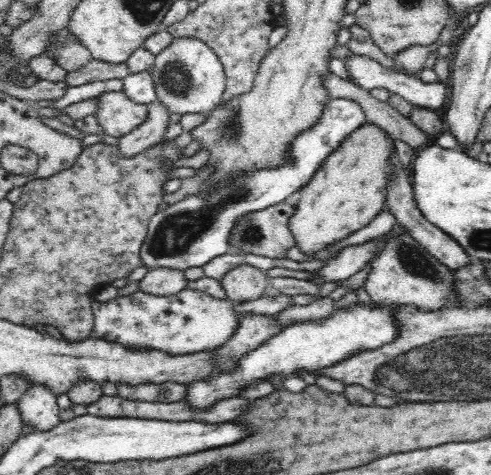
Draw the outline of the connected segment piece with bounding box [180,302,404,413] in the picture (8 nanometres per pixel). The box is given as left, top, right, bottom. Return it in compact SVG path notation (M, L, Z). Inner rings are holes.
M356 302L350 308L334 308L324 318L296 322L281 328L278 334L264 340L254 350L246 352L232 370L212 370L213 372L202 380L184 384L186 392L182 403L196 413L209 411L216 403L224 399L238 398L242 392L252 385L261 382L284 382L289 378L300 376L307 386L316 384L318 368L332 366L340 360L346 360L352 354L373 351L381 346L393 343L401 333L401 324L397 320L397 312L404 306L394 304L377 304Z

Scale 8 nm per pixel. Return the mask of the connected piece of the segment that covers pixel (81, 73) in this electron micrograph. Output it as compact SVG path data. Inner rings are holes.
M92 59L86 66L78 70L67 72L65 82L69 86L82 86L90 82L112 80L112 78L126 78L130 69L126 63L112 64Z

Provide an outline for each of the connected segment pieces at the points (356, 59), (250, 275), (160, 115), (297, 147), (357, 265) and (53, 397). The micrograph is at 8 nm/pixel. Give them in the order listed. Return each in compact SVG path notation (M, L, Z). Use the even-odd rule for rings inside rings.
M351 54L350 56L346 56L346 58L342 58L342 61L347 71L348 80L365 91L370 92L375 88L386 88L391 93L411 102L413 106L416 105L433 111L438 111L438 109L446 107L446 85L442 83L421 82L416 76L388 68L368 56Z
M238 264L228 270L219 281L228 299L233 302L246 302L263 296L269 277L267 272L260 268Z
M151 103L147 106L146 121L119 139L118 148L121 154L134 156L160 144L165 138L170 123L170 111L161 103Z
M342 98L329 100L322 115L308 131L303 131L289 143L284 165L253 169L250 173L218 182L216 186L206 185L200 192L158 211L150 219L147 240L144 240L141 248L143 266L149 270L160 267L185 271L187 268L204 266L213 258L230 252L230 238L246 215L280 204L307 185L328 160L328 156L342 146L348 136L367 123L359 104Z
M376 241L366 242L362 246L354 246L342 250L337 256L332 257L328 264L321 269L322 277L314 277L312 282L323 284L323 282L334 282L334 280L346 280L352 274L360 272L366 262L376 254L376 250L382 247Z
M45 384L32 385L17 401L23 422L40 432L54 428L61 421L57 397L57 392Z

